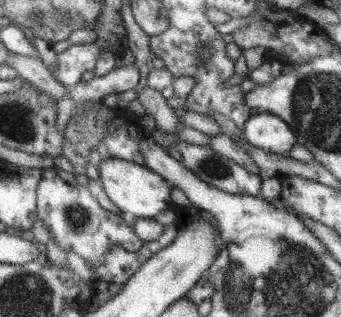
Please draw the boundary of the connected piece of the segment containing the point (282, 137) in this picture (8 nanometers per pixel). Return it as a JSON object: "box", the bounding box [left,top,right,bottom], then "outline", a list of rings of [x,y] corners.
{"box":[243,111,297,155],"outline":[[[260,111],[243,126],[245,139],[255,147],[272,154],[288,155],[297,138],[293,129],[276,114]]]}

